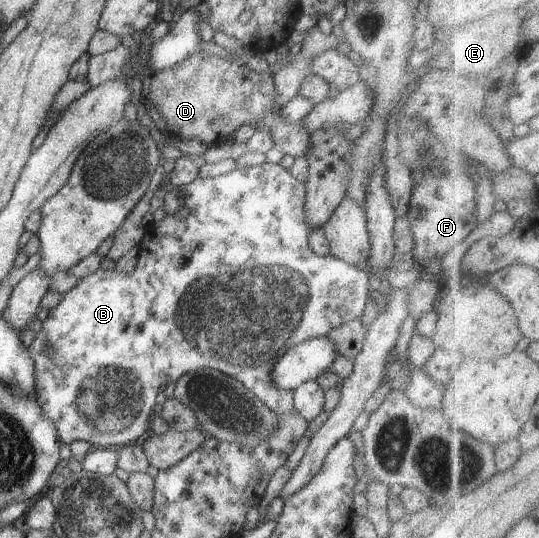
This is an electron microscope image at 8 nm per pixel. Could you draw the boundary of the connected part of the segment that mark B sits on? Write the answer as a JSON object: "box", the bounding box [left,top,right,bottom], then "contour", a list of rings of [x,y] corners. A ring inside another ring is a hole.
{"box":[28,161,370,448],"contour":[[[266,161],[254,167],[250,166],[243,169],[235,169],[231,173],[216,176],[214,178],[195,178],[190,184],[184,186],[173,187],[168,185],[168,192],[164,196],[164,206],[162,208],[166,214],[159,223],[154,223],[155,231],[154,233],[151,231],[151,235],[149,235],[151,239],[143,239],[143,241],[139,241],[139,243],[137,243],[137,246],[141,252],[138,255],[138,264],[134,271],[130,274],[121,274],[115,270],[103,270],[103,268],[99,268],[97,271],[95,271],[95,273],[81,278],[78,281],[78,284],[64,295],[64,298],[59,302],[59,305],[55,306],[55,309],[52,309],[48,313],[47,319],[42,323],[42,329],[37,333],[31,346],[28,347],[29,353],[33,358],[34,376],[36,377],[36,402],[43,410],[43,413],[55,424],[60,441],[71,444],[73,441],[80,439],[81,441],[87,441],[87,443],[90,443],[92,448],[119,448],[126,446],[127,444],[135,444],[135,441],[137,441],[139,437],[143,437],[143,435],[145,435],[145,433],[151,429],[151,419],[153,414],[158,410],[155,397],[157,397],[159,389],[161,389],[161,385],[171,386],[182,375],[185,375],[185,373],[203,368],[217,370],[218,372],[228,375],[229,379],[235,378],[237,381],[240,381],[249,391],[252,391],[264,403],[265,406],[271,409],[271,411],[274,411],[276,414],[286,414],[295,411],[292,390],[281,389],[272,382],[271,372],[273,366],[280,360],[280,358],[283,357],[283,354],[288,349],[295,347],[298,343],[313,338],[325,337],[332,329],[339,327],[342,323],[347,323],[348,321],[353,321],[354,319],[361,319],[363,311],[365,311],[365,307],[367,307],[370,280],[365,265],[354,265],[331,255],[319,256],[311,250],[307,244],[307,239],[311,229],[313,228],[311,228],[306,222],[306,210],[304,209],[306,193],[306,186],[295,179],[289,169],[283,168],[279,163],[272,164],[271,162]],[[181,207],[187,207],[187,209],[189,209],[187,219],[178,219],[175,217],[175,215],[173,215],[173,213],[177,213]]]}

